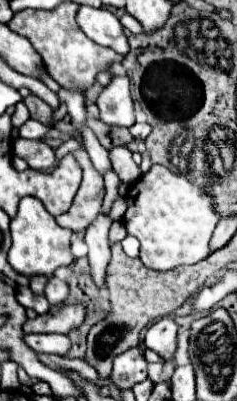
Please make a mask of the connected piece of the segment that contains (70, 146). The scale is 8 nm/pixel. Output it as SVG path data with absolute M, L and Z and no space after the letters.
M70 138L66 142L62 143L61 146L56 150L56 162L54 163L54 166L46 169L41 170L41 172L52 172L56 166L58 166L59 161L63 157L63 151L64 152L72 152L77 149L83 149L83 145L80 140L76 138Z

